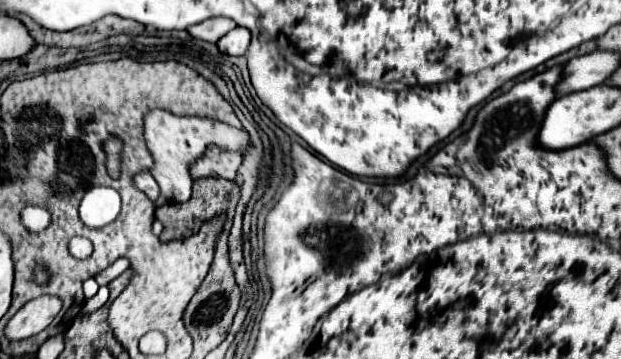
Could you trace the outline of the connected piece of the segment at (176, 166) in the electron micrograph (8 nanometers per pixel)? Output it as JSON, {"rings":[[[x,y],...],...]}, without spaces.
{"rings":[[[153,110],[147,114],[145,140],[155,160],[151,174],[161,188],[161,196],[169,198],[169,202],[187,202],[191,198],[193,182],[189,176],[189,166],[205,152],[209,144],[217,144],[225,150],[239,150],[239,148],[245,150],[249,146],[249,134],[245,130],[237,130],[223,122],[197,118],[197,116],[175,116],[165,110]]]}

